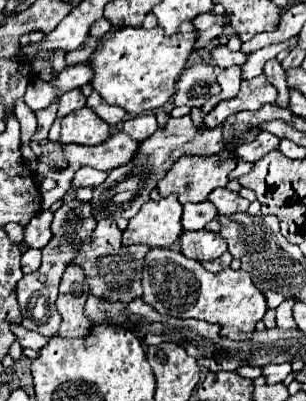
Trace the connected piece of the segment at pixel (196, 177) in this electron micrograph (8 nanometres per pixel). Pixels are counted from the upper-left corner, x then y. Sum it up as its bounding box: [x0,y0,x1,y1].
[157,151,235,205]

